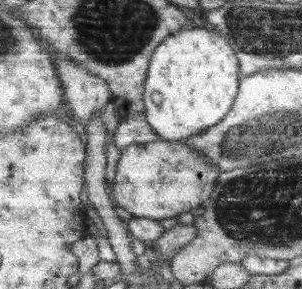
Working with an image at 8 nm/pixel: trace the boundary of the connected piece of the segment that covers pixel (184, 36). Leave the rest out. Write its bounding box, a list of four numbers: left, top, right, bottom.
[147,26,241,142]

